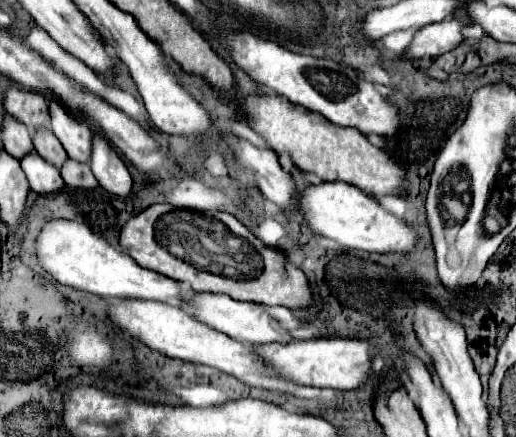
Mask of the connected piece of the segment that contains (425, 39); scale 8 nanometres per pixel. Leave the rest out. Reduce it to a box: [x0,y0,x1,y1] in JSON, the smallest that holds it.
[401,18,465,60]

